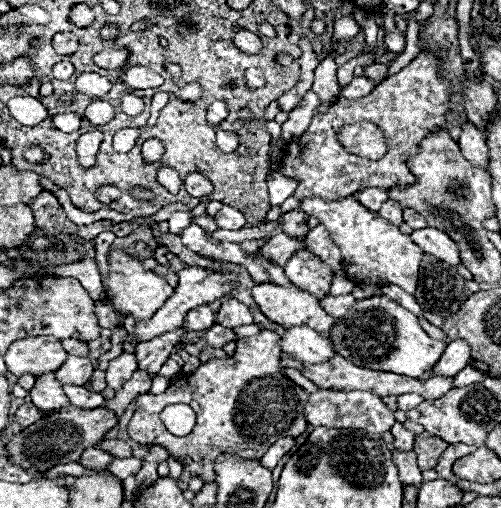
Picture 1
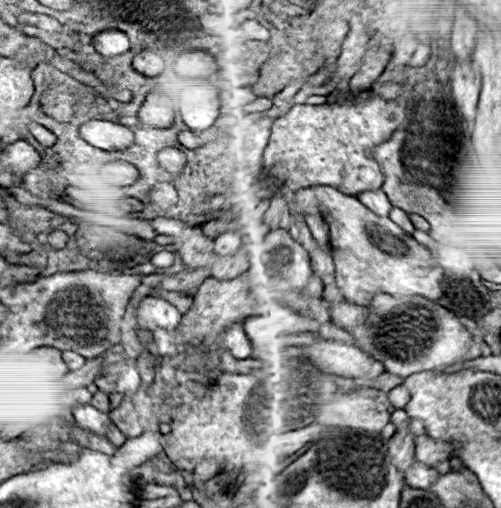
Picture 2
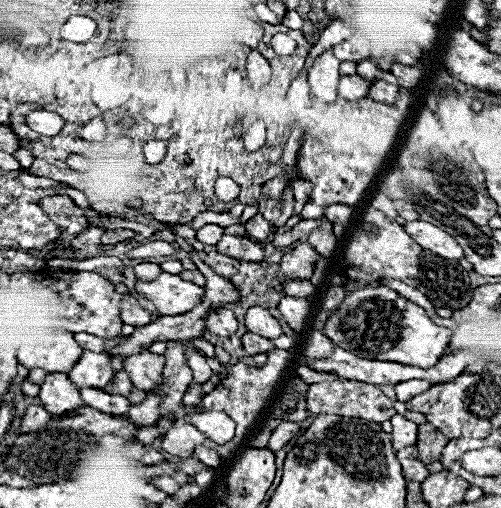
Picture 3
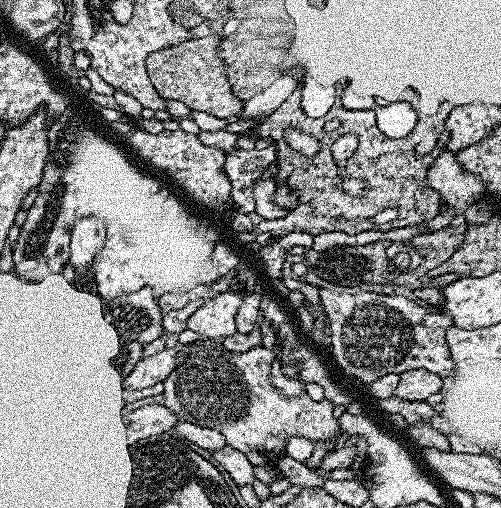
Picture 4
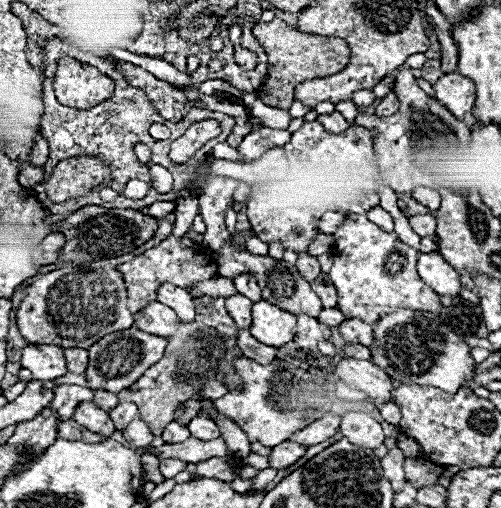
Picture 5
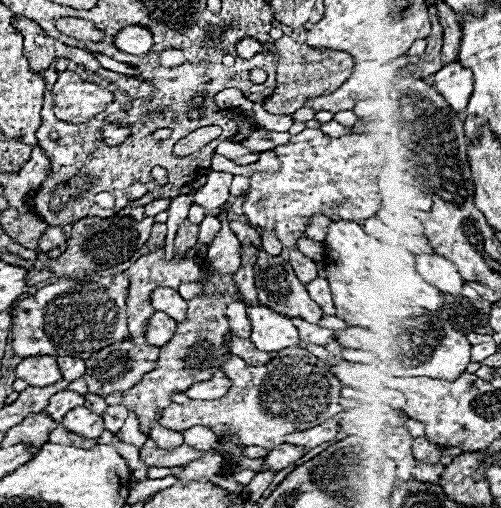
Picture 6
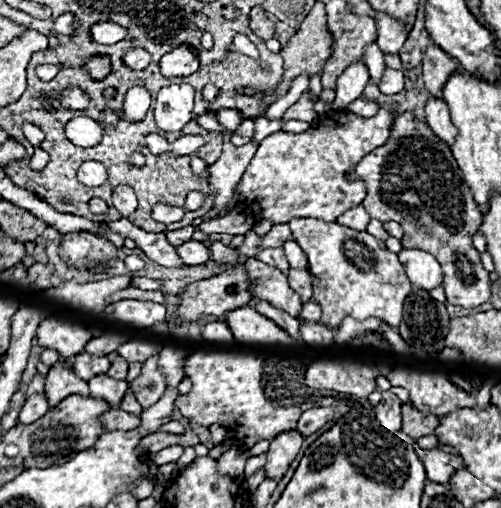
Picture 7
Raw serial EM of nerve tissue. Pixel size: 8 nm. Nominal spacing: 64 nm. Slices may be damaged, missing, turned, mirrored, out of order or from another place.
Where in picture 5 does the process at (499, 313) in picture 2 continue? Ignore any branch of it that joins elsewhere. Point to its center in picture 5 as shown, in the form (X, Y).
(492, 291)

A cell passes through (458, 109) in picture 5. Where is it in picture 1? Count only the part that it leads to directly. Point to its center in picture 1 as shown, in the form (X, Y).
(472, 143)

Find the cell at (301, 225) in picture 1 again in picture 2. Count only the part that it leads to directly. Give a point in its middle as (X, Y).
(298, 229)

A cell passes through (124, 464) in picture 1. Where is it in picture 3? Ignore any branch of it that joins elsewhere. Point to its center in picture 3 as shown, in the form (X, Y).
(172, 482)

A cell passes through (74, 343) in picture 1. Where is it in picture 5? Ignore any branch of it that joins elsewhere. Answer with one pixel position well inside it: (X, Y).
(77, 359)

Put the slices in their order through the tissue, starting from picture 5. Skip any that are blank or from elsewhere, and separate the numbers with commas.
5, 6, 4, 2, 7, 3, 1

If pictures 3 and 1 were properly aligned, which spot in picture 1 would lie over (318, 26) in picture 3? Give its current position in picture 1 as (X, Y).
(319, 39)

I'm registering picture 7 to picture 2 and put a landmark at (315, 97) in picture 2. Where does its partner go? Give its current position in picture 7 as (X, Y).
(298, 123)

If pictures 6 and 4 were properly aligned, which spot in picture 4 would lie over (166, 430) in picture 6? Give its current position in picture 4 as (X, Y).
(327, 431)

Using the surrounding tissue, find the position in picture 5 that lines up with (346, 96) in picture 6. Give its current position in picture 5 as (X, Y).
(346, 84)

